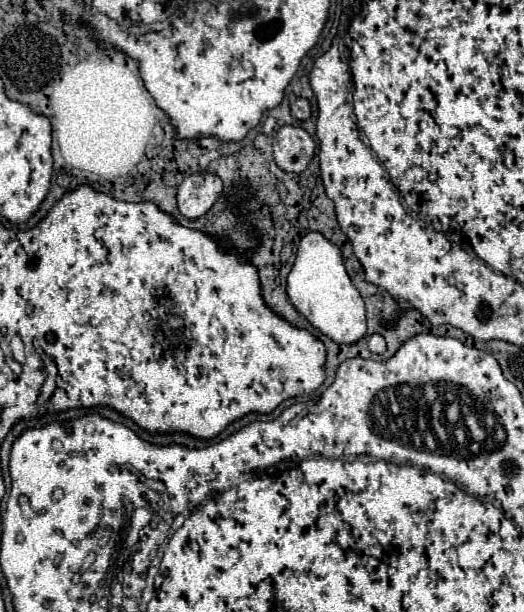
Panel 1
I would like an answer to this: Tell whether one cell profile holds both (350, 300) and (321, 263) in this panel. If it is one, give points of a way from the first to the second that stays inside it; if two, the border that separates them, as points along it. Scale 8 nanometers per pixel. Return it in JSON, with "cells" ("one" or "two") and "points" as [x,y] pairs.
{"cells":"one","points":[[344,295]]}

